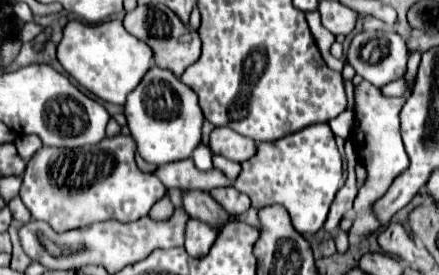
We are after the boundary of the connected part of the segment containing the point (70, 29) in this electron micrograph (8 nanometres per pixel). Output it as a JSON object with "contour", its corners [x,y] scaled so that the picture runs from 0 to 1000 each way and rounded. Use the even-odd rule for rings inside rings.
{"contour":[[[162,73],[144,102],[144,138],[130,160],[130,218],[148,247],[148,262],[162,269],[189,320],[244,371],[280,385],[289,342],[349,240],[349,189],[317,138],[298,131],[280,102],[276,73],[248,73],[226,95]]]}

